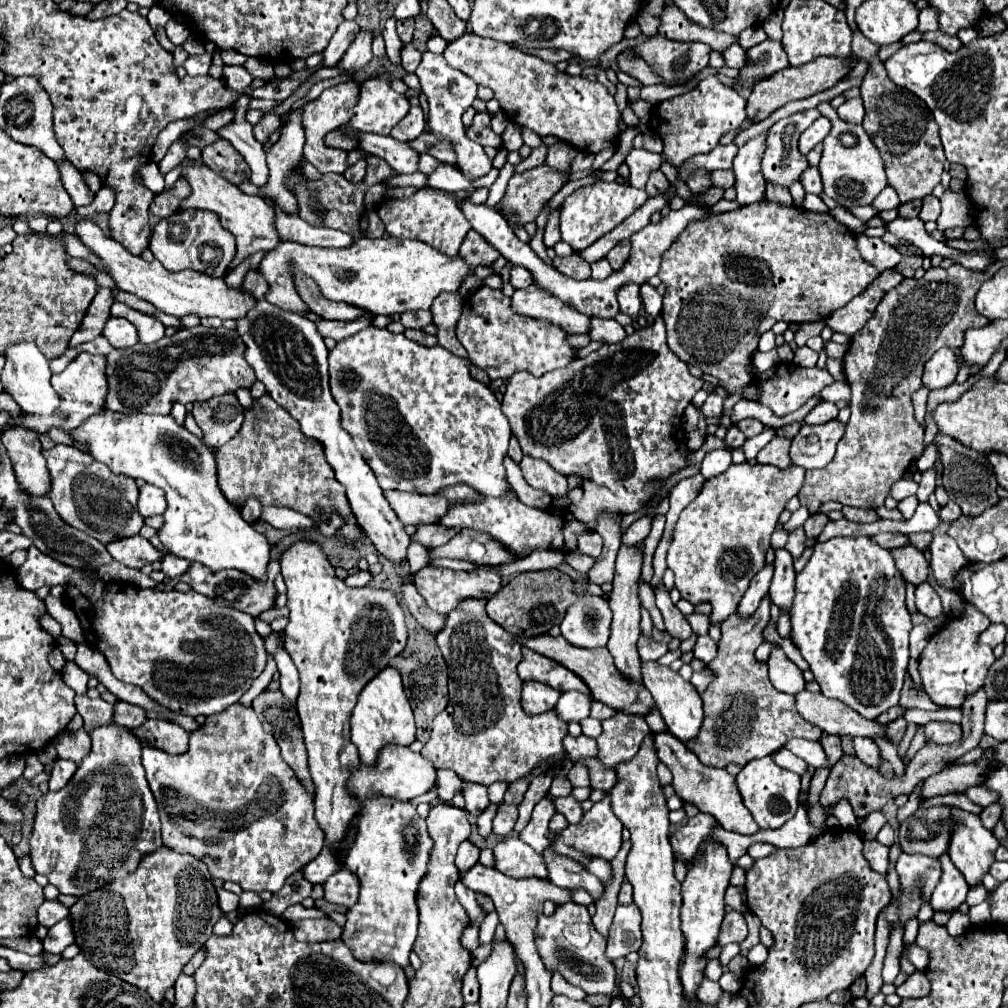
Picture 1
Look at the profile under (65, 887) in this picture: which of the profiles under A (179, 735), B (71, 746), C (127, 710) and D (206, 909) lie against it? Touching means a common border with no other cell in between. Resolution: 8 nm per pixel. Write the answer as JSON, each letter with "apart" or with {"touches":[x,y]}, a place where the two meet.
{"A":{"touches":[136,737]},"B":{"touches":[90,746]},"C":{"touches":[122,725]},"D":{"touches":[121,877]}}

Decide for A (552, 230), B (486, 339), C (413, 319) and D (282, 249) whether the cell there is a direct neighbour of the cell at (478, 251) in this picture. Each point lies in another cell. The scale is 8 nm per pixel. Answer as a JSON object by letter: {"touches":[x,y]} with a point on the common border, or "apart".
{"A":"apart","B":"apart","C":"apart","D":{"touches":[465,261]}}

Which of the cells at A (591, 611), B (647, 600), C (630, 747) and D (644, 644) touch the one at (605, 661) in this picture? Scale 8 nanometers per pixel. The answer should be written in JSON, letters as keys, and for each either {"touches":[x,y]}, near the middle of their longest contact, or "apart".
{"A":{"touches":[580,647]},"B":"apart","C":{"touches":[630,714]},"D":"apart"}

